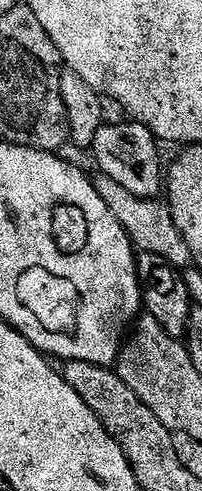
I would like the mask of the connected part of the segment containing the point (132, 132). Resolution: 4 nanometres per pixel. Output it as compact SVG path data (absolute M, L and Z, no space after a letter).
M134 121L126 122L108 122L97 133L93 153L99 162L98 170L113 177L113 181L119 182L124 189L129 189L129 193L137 197L159 199L165 187L165 163L163 167L159 160L160 144L145 125Z

